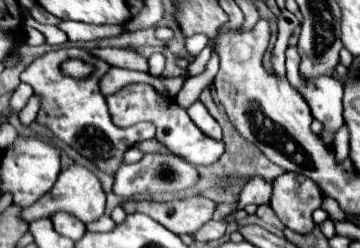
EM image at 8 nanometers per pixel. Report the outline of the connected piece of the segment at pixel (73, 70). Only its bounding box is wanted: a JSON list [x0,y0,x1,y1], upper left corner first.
[61,59,95,80]

